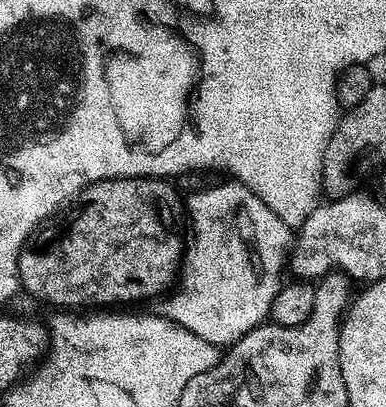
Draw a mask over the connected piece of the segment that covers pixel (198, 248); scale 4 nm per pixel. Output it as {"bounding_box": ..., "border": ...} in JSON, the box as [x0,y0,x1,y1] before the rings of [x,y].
{"bounding_box":[163,182,294,346],"border":[[[226,182],[187,197],[186,216],[190,221],[190,247],[182,268],[184,292],[177,296],[169,295],[163,301],[163,315],[198,334],[200,338],[206,338],[211,344],[231,346],[269,319],[274,294],[278,294],[286,280],[284,272],[286,276],[290,249],[294,243],[293,229],[284,224],[282,218],[274,214],[274,210],[266,206],[262,198],[251,192],[247,184],[239,182]]]}

